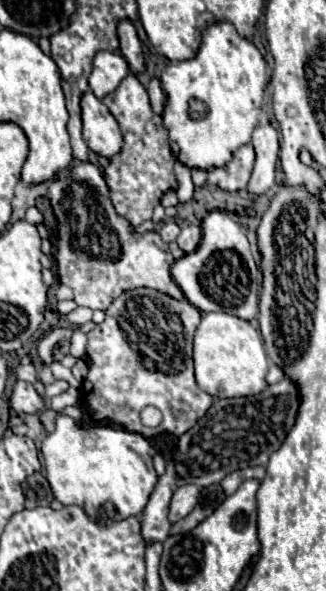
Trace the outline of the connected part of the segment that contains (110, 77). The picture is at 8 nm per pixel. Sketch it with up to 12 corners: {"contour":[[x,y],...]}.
{"contour":[[100,50],[88,84],[98,98],[130,74],[122,54]]}

